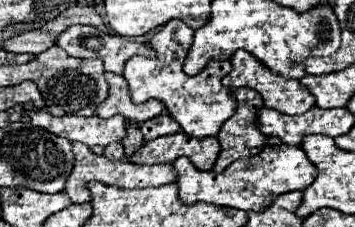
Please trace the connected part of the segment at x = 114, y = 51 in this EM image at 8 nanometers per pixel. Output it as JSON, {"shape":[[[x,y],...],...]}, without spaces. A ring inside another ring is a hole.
{"shape":[[[69,26],[59,34],[57,44],[75,58],[101,58],[107,72],[123,74],[123,66],[131,56],[153,58],[155,52],[147,44],[139,44],[119,34],[99,32],[91,26]]]}

